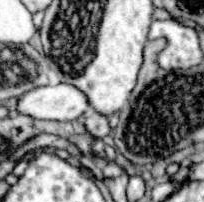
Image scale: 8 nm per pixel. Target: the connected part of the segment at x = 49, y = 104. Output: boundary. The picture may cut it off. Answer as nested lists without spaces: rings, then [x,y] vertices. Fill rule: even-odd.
[[[73,84],[33,88],[19,100],[19,112],[37,120],[77,120],[87,110],[87,96]]]

